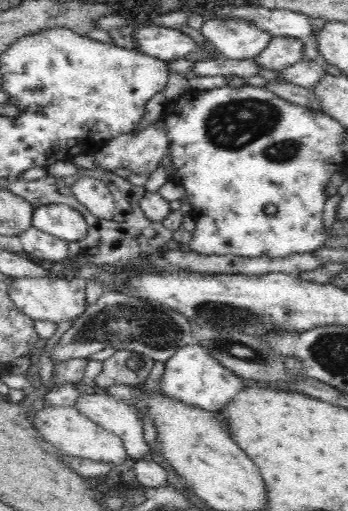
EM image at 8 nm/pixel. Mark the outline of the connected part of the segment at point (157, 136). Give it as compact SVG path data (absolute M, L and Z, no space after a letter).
M164 117L154 121L152 125L142 128L138 133L128 133L112 139L103 149L94 156L94 163L98 165L98 171L112 172L124 168L131 170L136 175L150 175L158 169L160 161L168 153L169 140L168 128L164 123Z

